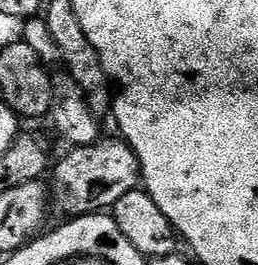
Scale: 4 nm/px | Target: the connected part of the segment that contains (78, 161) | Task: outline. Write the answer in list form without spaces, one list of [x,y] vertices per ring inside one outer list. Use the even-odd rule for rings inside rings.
[[[116,136],[106,138],[92,146],[69,149],[69,154],[55,163],[54,168],[59,170],[60,178],[68,182],[72,198],[76,198],[76,206],[72,206],[74,216],[111,211],[126,192],[134,192],[141,185],[140,161],[131,146]]]

